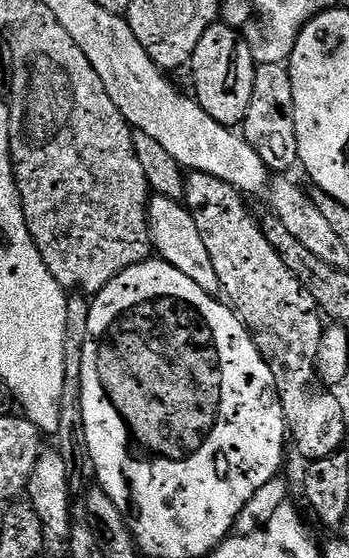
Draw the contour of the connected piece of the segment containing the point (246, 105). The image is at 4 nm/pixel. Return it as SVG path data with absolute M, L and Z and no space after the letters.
M224 21L212 23L203 33L199 45L195 45L191 72L198 105L219 123L230 129L244 124L247 109L251 109L251 93L255 85L257 64L247 41L233 27Z

